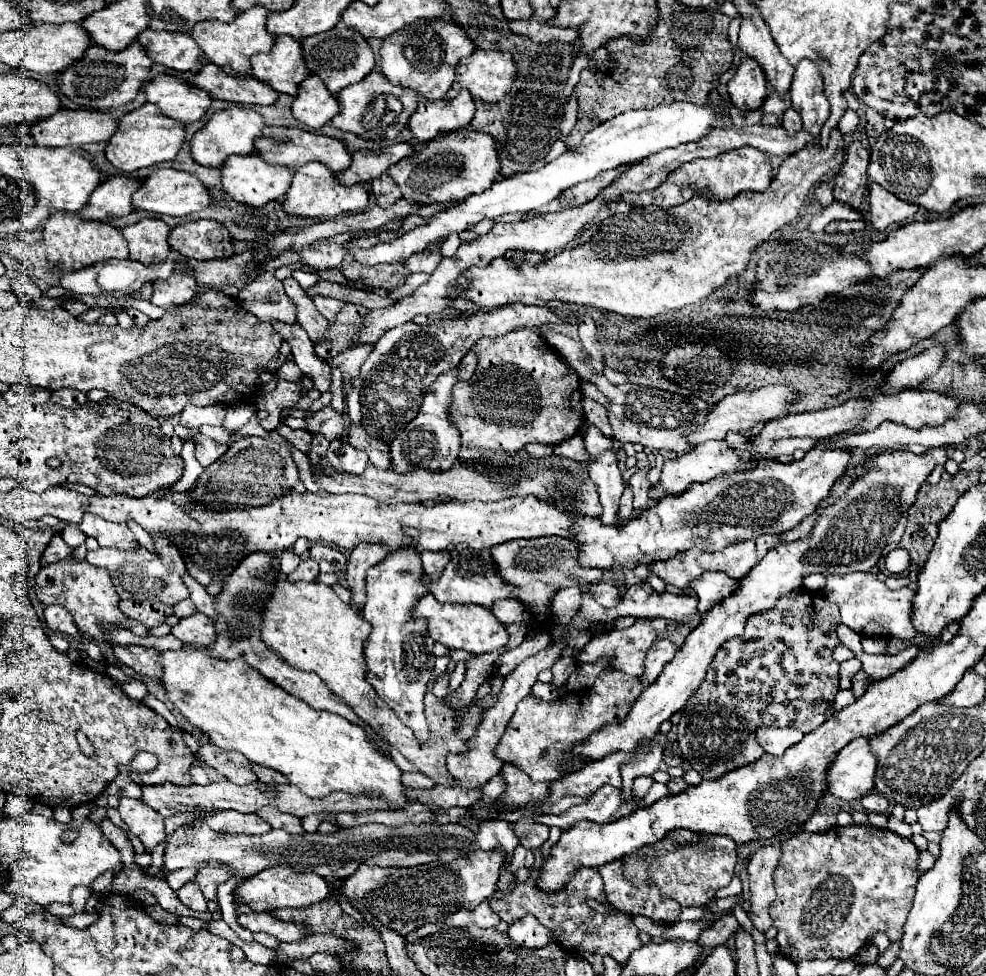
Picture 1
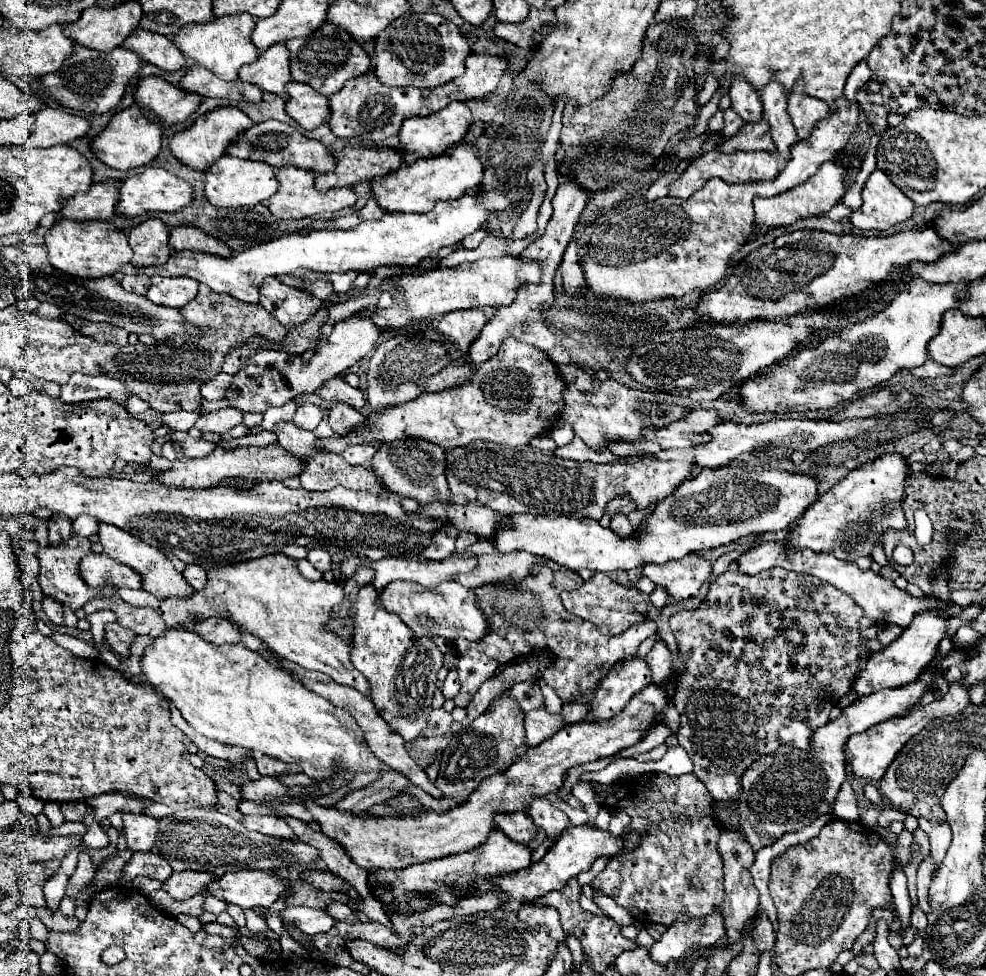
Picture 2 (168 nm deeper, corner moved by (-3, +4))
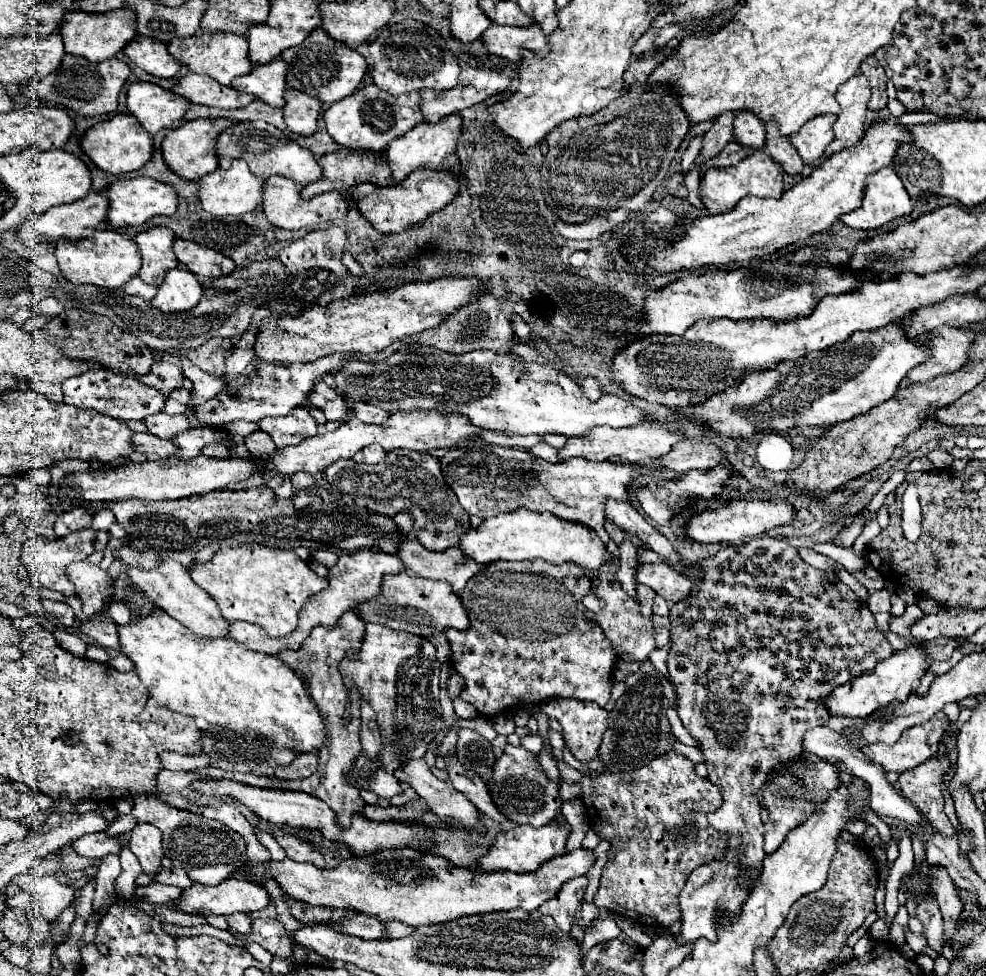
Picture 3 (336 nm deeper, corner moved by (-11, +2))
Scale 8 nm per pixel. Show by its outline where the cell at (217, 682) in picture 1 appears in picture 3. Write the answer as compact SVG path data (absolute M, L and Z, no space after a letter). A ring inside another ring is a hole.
M154 609L146 617L138 617L128 625L118 627L120 651L132 659L140 681L150 691L152 707L168 707L176 713L206 721L210 725L222 725L234 731L254 731L272 739L278 747L288 747L298 753L308 753L322 747L324 721L316 703L306 695L300 677L284 665L276 655L258 653L232 639L208 639L198 637L176 619L160 609Z

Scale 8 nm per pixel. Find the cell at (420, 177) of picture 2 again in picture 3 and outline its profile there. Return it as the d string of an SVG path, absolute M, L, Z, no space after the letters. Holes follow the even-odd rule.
M418 169L398 185L376 187L372 183L362 183L360 187L354 187L348 193L348 197L356 201L356 209L360 211L360 215L378 233L402 233L410 227L422 223L430 213L440 211L446 203L452 201L452 197L456 193L458 193L458 179L452 173Z

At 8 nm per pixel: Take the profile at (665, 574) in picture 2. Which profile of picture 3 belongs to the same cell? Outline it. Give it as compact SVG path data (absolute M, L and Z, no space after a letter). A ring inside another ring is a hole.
M644 563L636 571L638 583L650 587L656 595L664 597L668 603L676 603L690 595L694 581L686 575L678 575L672 567L664 563Z

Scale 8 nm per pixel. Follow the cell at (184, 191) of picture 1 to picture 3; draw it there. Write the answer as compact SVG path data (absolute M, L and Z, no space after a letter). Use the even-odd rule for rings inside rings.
M134 177L134 179L120 179L112 183L106 191L108 195L108 213L106 213L106 223L114 229L124 229L130 225L142 225L154 215L172 215L174 209L178 207L178 197L174 187L166 183L158 183L154 179L146 177Z

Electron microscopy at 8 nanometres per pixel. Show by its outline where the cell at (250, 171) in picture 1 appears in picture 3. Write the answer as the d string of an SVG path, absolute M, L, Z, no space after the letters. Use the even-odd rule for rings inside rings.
M234 159L230 169L226 169L226 171L216 169L214 173L208 173L198 181L198 197L200 197L202 209L206 213L212 213L212 215L218 215L218 217L244 215L244 213L250 213L250 211L260 207L260 203L262 203L262 183L264 183L262 179L258 179L256 175L250 173L246 161Z

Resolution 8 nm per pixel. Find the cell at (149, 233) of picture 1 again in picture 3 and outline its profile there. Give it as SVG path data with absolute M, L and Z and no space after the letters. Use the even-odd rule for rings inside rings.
M152 227L134 237L140 255L142 255L142 269L140 279L148 285L160 285L166 277L166 273L174 267L178 267L178 259L174 259L172 243L174 233L166 227Z

